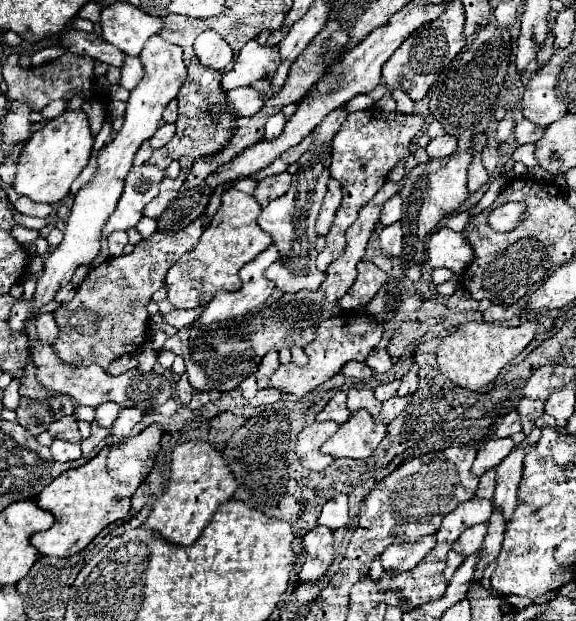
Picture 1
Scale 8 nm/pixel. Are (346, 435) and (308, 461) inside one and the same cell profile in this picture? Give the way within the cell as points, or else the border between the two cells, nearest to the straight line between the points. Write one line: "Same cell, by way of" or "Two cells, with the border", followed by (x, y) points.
Two cells, with the border (336, 459), (330, 454), (322, 453), (321, 446), (337, 432), (340, 425)

